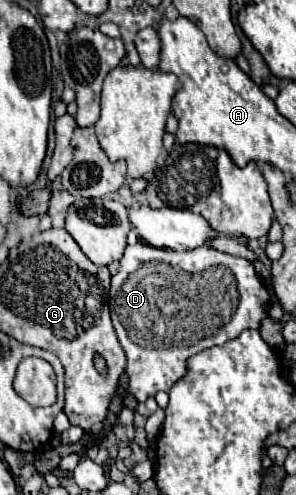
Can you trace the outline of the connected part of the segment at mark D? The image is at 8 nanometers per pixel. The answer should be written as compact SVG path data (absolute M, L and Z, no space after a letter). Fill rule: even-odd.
M149 243L127 245L121 259L119 273L111 279L109 307L113 327L117 331L119 343L127 355L127 375L129 375L129 393L143 403L147 397L153 397L157 391L169 391L187 371L185 361L213 345L221 345L229 339L235 339L245 329L259 329L259 321L267 315L269 293L257 277L253 265L247 259L221 253L213 247L203 247L201 251L177 253L171 249L151 247ZM177 263L211 263L201 273L187 273Z

